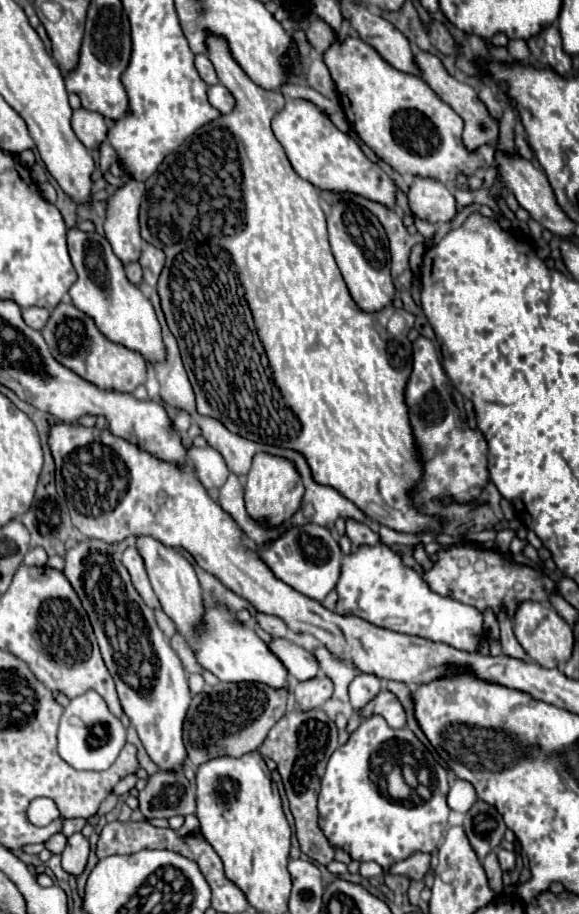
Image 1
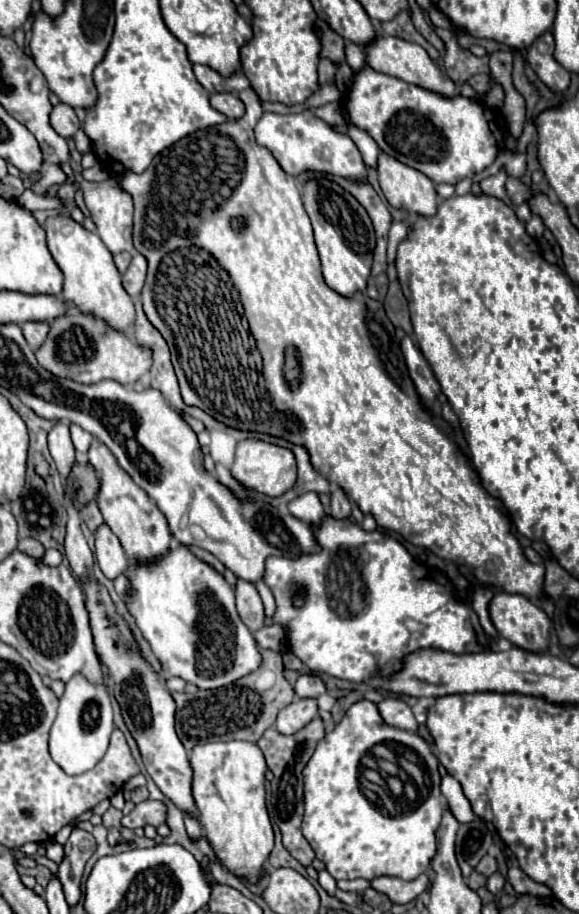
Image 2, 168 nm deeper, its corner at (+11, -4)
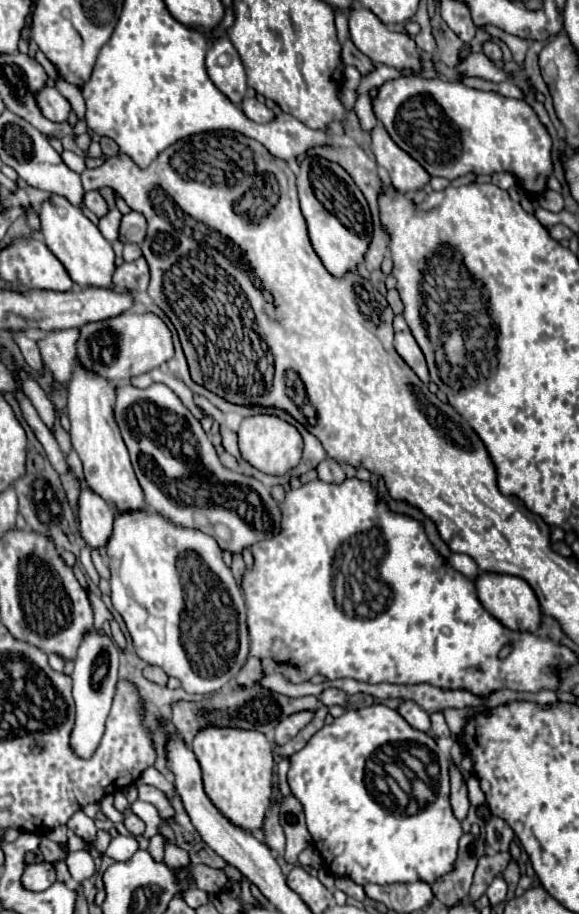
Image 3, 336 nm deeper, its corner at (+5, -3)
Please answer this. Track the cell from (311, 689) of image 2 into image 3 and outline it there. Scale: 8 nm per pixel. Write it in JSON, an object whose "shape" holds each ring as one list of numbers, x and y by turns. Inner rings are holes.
{"shape":[[327,688,321,696,319,696,319,700,325,704,325,706,345,706,345,702,347,702,347,694,343,692,343,690,337,690,337,688]]}

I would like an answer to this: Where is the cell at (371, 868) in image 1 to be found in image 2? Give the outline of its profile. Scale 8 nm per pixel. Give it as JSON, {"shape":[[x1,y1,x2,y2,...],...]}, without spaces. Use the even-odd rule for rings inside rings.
{"shape":[[343,879,343,881,337,881,337,887,341,891,357,891,357,893,363,893,367,887,369,887,369,879]]}

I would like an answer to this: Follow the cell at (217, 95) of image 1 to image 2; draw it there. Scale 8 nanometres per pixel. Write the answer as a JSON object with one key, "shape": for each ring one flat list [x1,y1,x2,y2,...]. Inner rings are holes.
{"shape":[[215,93,209,97,213,109,217,109,219,113,227,115,229,119,233,117,241,117,245,113,245,105,239,101,239,97,235,93]]}

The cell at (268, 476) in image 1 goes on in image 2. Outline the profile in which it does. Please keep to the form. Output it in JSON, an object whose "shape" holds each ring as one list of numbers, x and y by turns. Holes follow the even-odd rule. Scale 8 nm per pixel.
{"shape":[[245,439,237,443,237,453,235,453,235,463,231,467,231,475,245,489,251,489,269,497,281,497,285,491,289,491,295,485,297,467,295,467,295,457,289,449,283,449,265,441]]}

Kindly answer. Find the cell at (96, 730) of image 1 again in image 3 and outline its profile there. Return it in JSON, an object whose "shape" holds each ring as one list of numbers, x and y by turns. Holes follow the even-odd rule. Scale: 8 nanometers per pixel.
{"shape":[[95,628,85,632,75,658,75,670,73,670,73,698,77,706,77,720,71,734,71,746,81,758,93,756,93,752,97,750,97,744,101,742,101,736,105,732,105,720,109,716,109,708,113,702,115,684,119,680,117,668,119,668,119,648,111,640,111,636,101,634]]}

